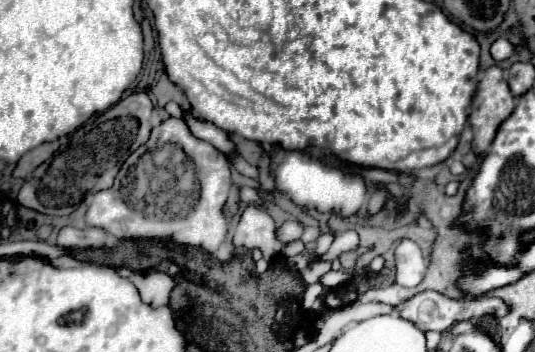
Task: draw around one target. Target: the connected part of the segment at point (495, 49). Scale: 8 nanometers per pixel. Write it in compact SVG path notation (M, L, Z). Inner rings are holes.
M499 38L493 46L491 46L491 56L495 58L495 60L505 60L505 58L509 58L513 54L513 46L509 44L509 40L505 40L505 38Z

